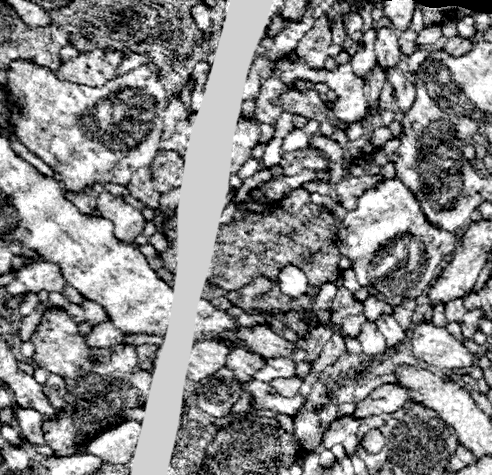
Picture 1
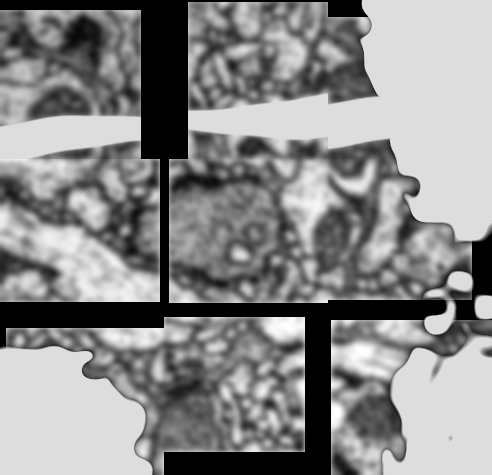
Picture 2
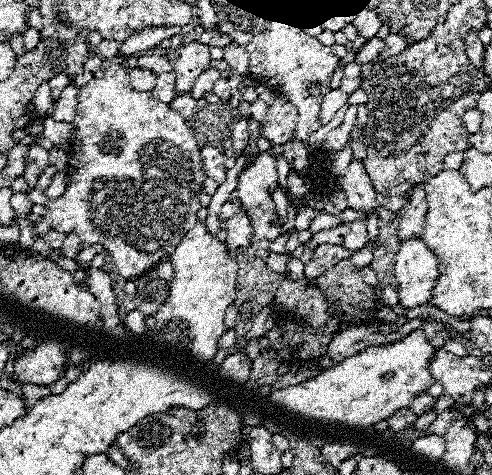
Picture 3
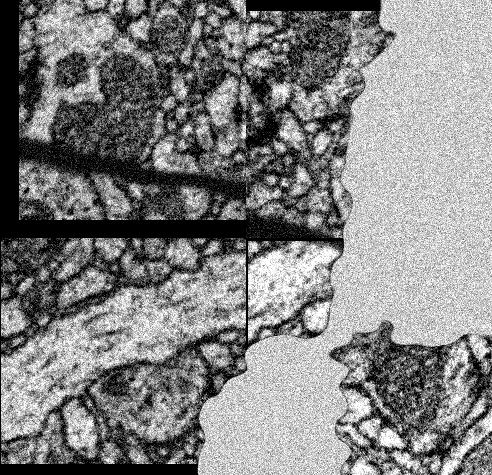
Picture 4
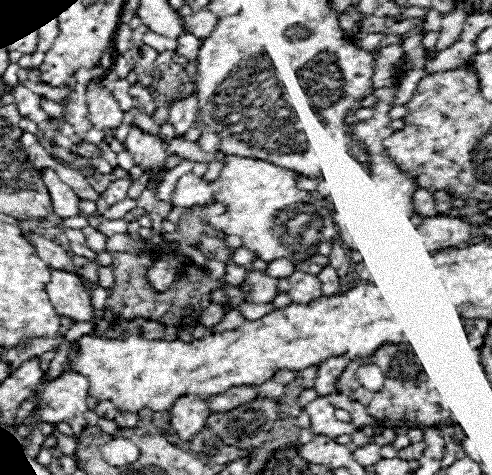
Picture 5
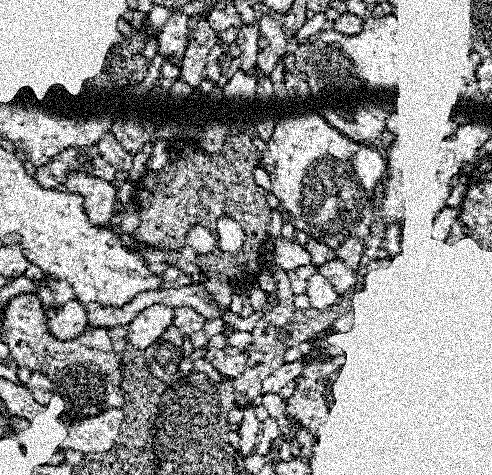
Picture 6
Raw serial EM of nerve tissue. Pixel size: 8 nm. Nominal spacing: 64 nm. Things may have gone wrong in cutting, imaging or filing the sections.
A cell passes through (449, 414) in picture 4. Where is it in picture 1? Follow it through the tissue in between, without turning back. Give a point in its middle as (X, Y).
(110, 387)

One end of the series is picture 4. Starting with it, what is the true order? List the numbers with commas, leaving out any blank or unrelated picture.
4, 3, 5, 2, 1, 6

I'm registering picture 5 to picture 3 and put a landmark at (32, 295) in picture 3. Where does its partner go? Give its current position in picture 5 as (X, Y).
(448, 99)

